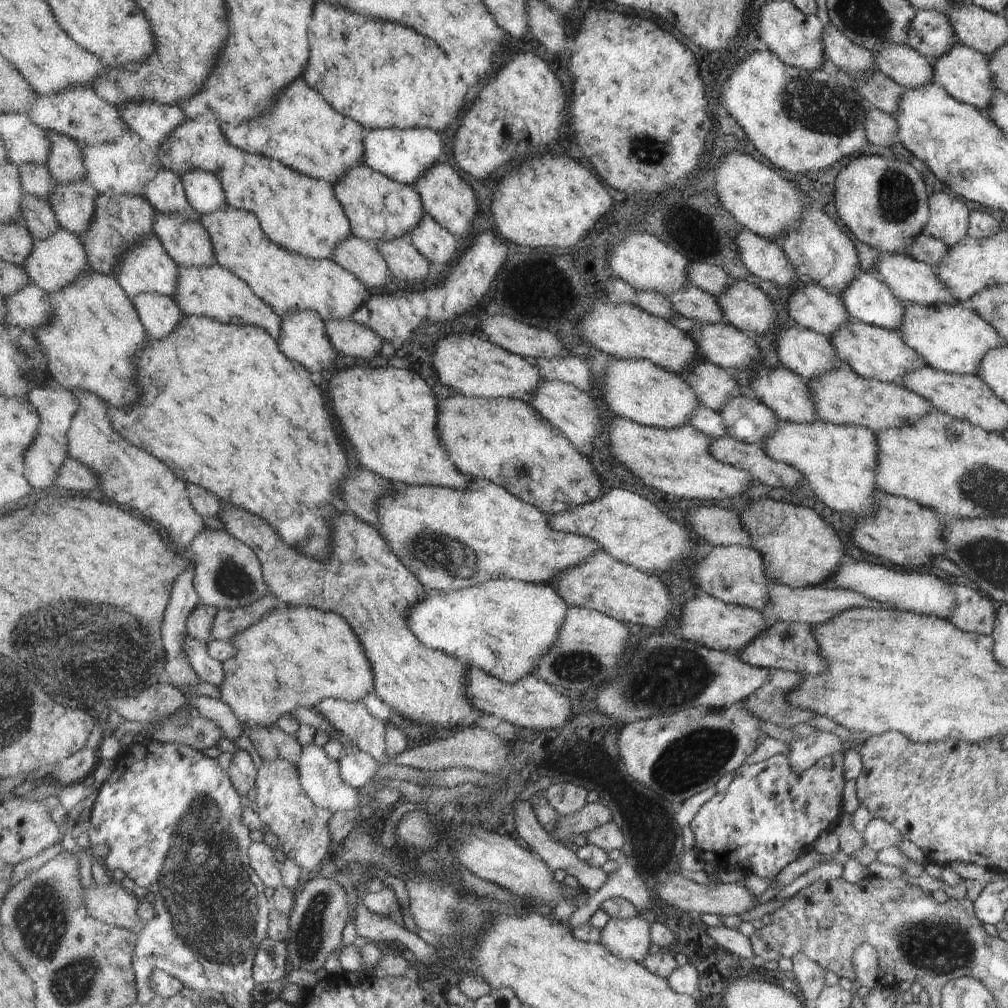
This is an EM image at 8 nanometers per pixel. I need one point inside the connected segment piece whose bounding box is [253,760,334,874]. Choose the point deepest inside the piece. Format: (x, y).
(302, 828)

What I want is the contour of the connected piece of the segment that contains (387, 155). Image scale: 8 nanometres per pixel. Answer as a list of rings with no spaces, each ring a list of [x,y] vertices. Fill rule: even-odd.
[[[411,128],[411,130],[365,129],[365,163],[379,173],[391,177],[401,184],[417,184],[429,168],[435,168],[445,156],[445,142],[441,134],[431,128]]]

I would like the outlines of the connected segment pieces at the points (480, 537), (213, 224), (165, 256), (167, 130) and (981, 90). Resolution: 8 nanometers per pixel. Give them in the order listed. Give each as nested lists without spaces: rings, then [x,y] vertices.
[[[473,480],[473,484],[469,484],[467,490],[451,490],[451,488],[437,488],[437,486],[407,486],[403,492],[389,492],[385,494],[385,506],[383,506],[383,500],[377,502],[377,514],[379,514],[379,520],[381,523],[376,524],[374,528],[385,536],[385,539],[389,542],[389,546],[393,552],[395,552],[408,566],[409,570],[423,582],[427,588],[436,589],[443,592],[457,592],[459,590],[465,590],[467,588],[473,588],[481,586],[481,584],[487,584],[489,580],[497,579],[509,579],[521,580],[527,583],[535,584],[549,584],[551,580],[559,578],[561,572],[569,570],[569,568],[577,568],[579,564],[585,564],[585,560],[591,560],[593,555],[597,556],[597,552],[605,552],[605,546],[599,544],[591,538],[575,535],[572,533],[563,533],[552,528],[552,521],[550,516],[543,514],[539,508],[515,498],[513,494],[509,494],[503,486],[497,486],[493,484],[491,480]]]
[[[231,206],[223,212],[203,215],[200,224],[213,238],[219,265],[247,282],[281,318],[289,316],[291,312],[311,310],[327,323],[347,320],[365,306],[369,298],[368,287],[333,260],[299,256],[272,242],[252,212]]]
[[[143,236],[125,256],[121,256],[121,264],[113,275],[129,298],[141,296],[149,292],[157,292],[161,296],[170,296],[172,299],[179,294],[181,280],[181,266],[169,256],[169,252],[156,236]]]
[[[129,102],[121,104],[118,110],[131,131],[141,136],[156,153],[165,140],[171,138],[171,132],[187,122],[185,112],[178,104],[163,106],[157,102]]]
[[[955,43],[955,46],[951,46],[949,50],[931,62],[933,68],[932,83],[945,88],[945,92],[954,100],[967,104],[986,115],[987,104],[989,104],[989,100],[993,100],[993,90],[996,87],[993,86],[993,80],[989,74],[989,60],[985,55],[972,50],[970,47]]]

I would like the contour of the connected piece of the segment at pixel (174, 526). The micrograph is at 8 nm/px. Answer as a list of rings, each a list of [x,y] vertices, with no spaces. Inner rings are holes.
[[[70,390],[77,396],[81,408],[69,428],[69,456],[95,470],[101,478],[99,490],[111,502],[129,506],[164,528],[170,543],[181,550],[191,547],[197,534],[205,530],[205,522],[193,507],[188,485],[169,469],[163,460],[128,442],[116,430],[109,406],[93,392]]]

